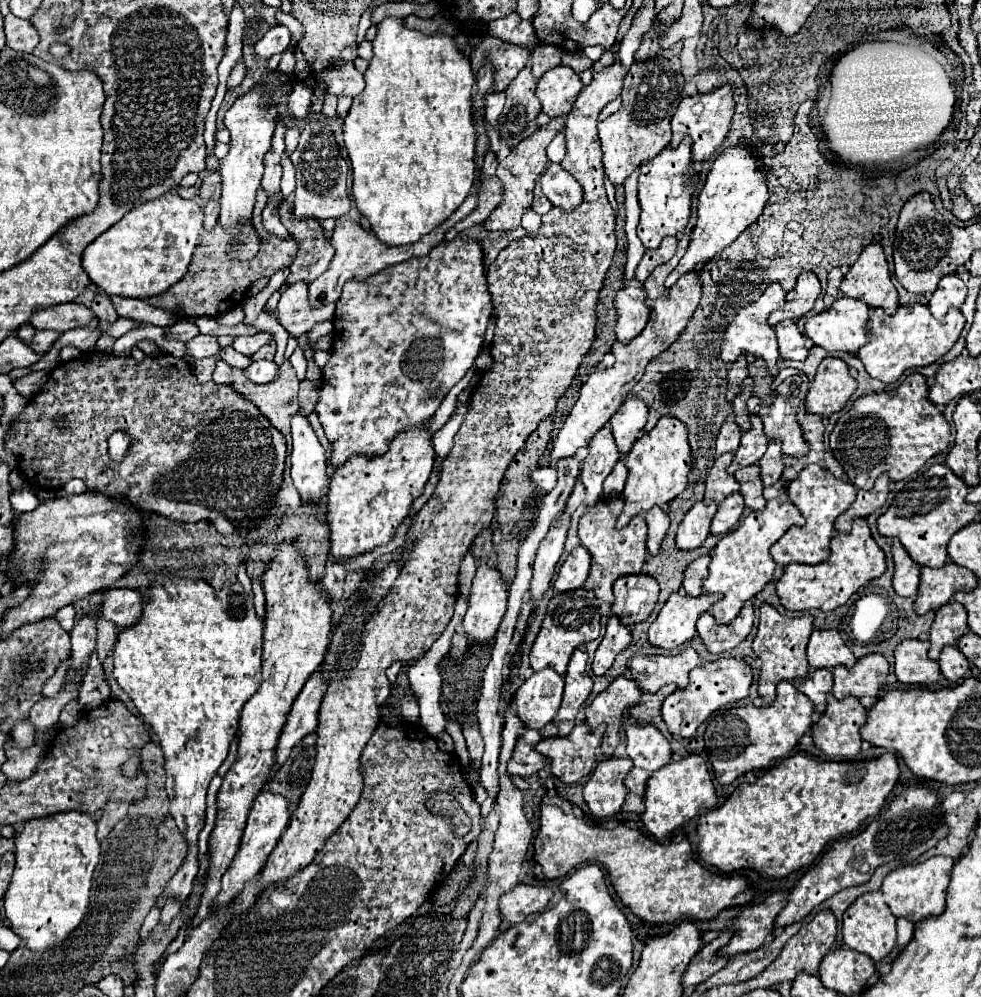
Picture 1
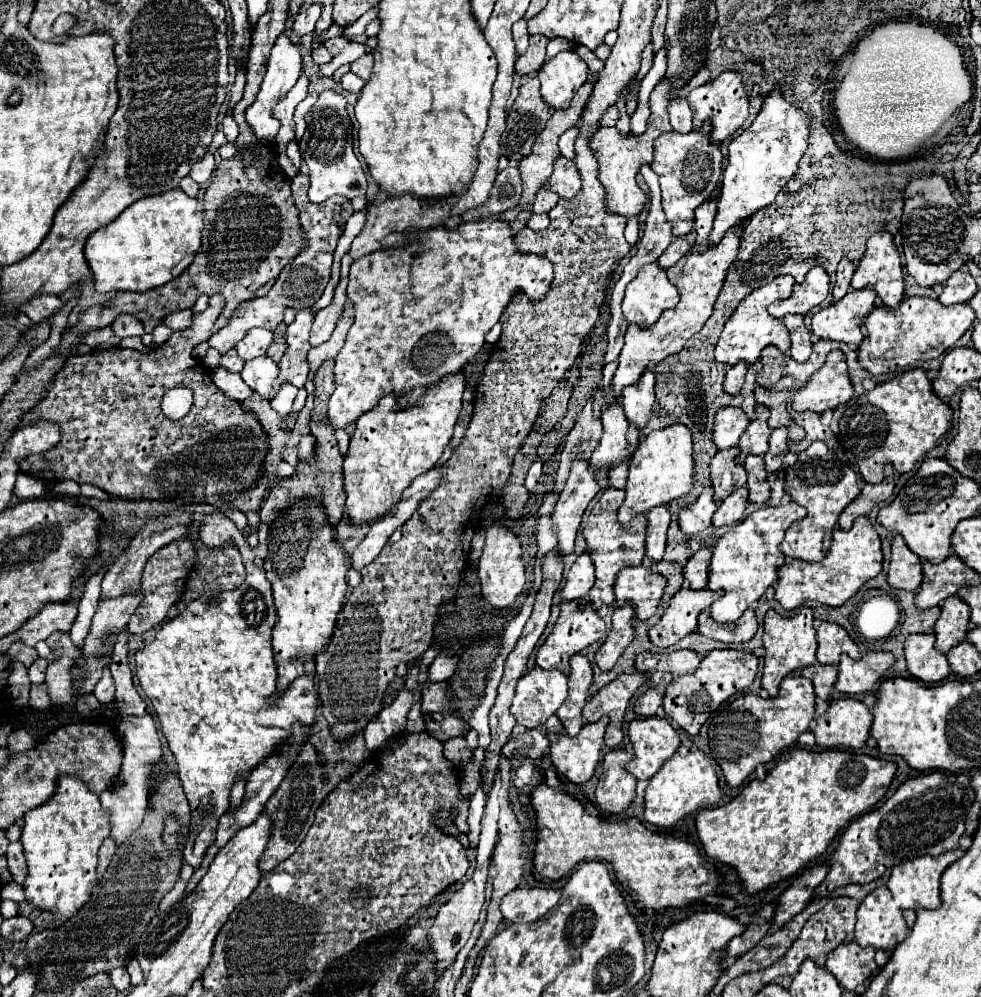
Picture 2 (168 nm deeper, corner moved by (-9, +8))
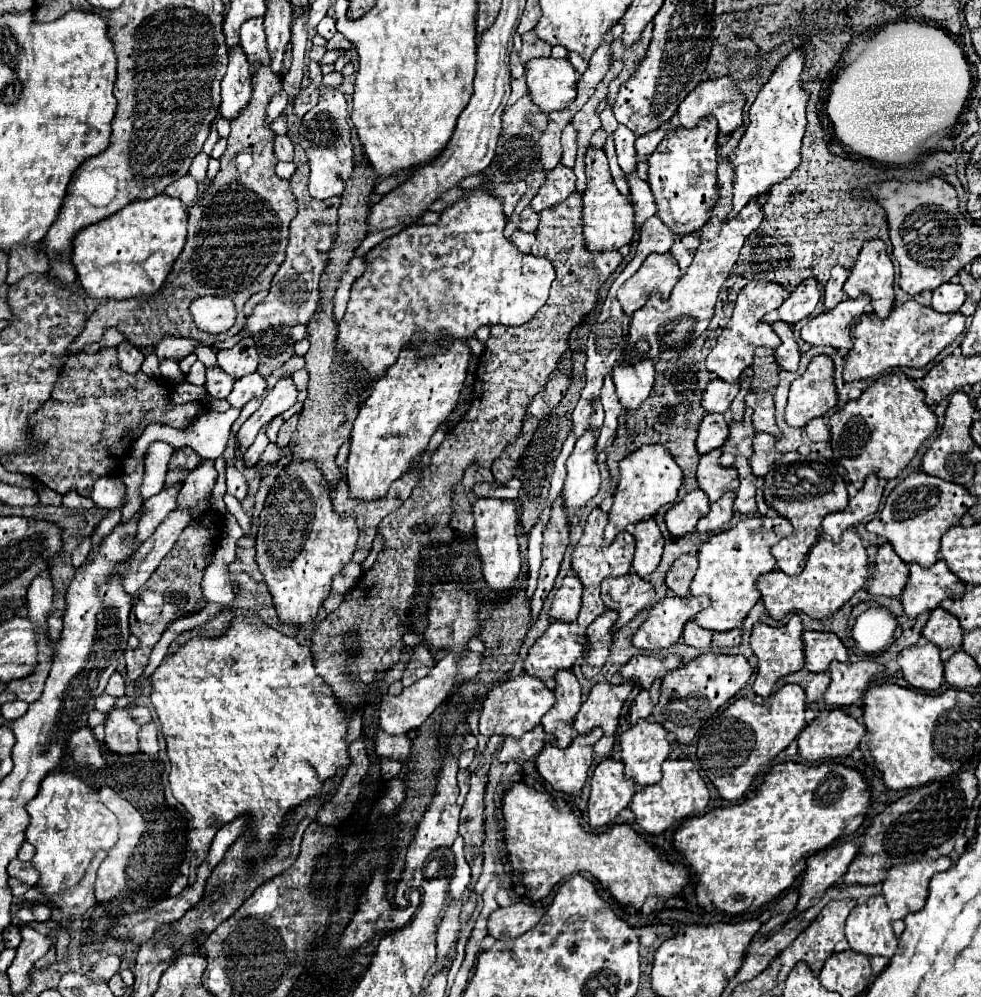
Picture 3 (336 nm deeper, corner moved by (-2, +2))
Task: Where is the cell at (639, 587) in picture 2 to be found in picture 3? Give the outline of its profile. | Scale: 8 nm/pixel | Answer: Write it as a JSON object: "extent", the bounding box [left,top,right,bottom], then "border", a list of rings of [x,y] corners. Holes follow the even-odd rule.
{"extent":[601,574,655,626],"border":[[[625,574],[619,578],[607,578],[601,582],[601,598],[607,608],[617,610],[619,626],[625,626],[647,604],[653,602],[655,590],[649,582],[637,574]]]}

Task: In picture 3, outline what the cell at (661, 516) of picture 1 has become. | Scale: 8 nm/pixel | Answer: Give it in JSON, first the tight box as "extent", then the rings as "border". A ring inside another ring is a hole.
{"extent":[633,518,663,578],"border":[[[653,518],[637,522],[633,536],[637,542],[633,570],[635,570],[635,574],[639,574],[643,578],[659,566],[661,552],[663,552],[663,536]]]}

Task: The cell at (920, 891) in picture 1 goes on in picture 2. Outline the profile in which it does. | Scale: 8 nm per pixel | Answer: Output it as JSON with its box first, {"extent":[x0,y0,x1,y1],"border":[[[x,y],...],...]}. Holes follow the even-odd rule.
{"extent":[888,848,964,910],"border":[[[956,848],[956,850],[948,850],[948,852],[940,854],[938,858],[924,856],[924,858],[902,862],[896,868],[892,868],[892,874],[890,874],[890,880],[888,880],[888,888],[890,888],[892,896],[894,896],[894,902],[902,910],[906,910],[906,908],[910,908],[910,910],[920,910],[920,908],[934,910],[934,908],[938,908],[942,904],[942,898],[940,898],[940,876],[952,862],[956,862],[962,856],[964,856],[964,850]]]}

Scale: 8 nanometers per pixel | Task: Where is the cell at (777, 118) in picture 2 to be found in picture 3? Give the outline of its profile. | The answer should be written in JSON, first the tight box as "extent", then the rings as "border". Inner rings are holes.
{"extent":[731,48,809,214],"border":[[[793,48],[791,54],[777,64],[769,82],[759,90],[757,100],[749,110],[749,126],[733,150],[731,158],[735,164],[735,186],[733,186],[733,212],[739,214],[743,206],[755,196],[763,196],[773,184],[783,182],[801,162],[801,140],[807,126],[805,108],[809,92],[803,90],[801,72],[805,66],[805,54],[801,48]]]}

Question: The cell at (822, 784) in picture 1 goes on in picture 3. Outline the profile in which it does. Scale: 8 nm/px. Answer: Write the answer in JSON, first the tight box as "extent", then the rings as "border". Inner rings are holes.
{"extent":[673,762,871,914],"border":[[[785,762],[771,768],[759,792],[751,800],[743,800],[741,804],[727,808],[715,808],[703,816],[685,820],[673,836],[673,846],[689,860],[691,868],[695,870],[695,896],[697,904],[703,910],[717,908],[727,914],[751,912],[787,890],[793,880],[805,870],[805,862],[811,854],[825,850],[843,836],[853,836],[863,824],[869,804],[871,790],[857,770],[833,762]]]}

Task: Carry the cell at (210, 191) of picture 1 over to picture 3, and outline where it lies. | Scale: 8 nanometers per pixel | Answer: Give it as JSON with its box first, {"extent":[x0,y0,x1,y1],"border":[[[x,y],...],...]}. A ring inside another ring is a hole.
{"extent":[71,66,297,356],"border":[[[259,66],[257,72],[253,74],[253,98],[251,98],[251,104],[241,112],[239,118],[235,118],[231,122],[231,134],[227,138],[227,150],[221,156],[221,170],[209,182],[207,190],[199,196],[199,200],[195,202],[195,208],[189,210],[187,242],[185,242],[185,248],[183,248],[181,256],[175,260],[173,270],[169,272],[169,278],[163,282],[161,290],[157,290],[151,296],[101,302],[95,308],[95,312],[89,316],[89,320],[85,324],[85,330],[79,334],[77,342],[73,342],[71,356],[81,352],[85,344],[99,342],[101,336],[103,336],[103,330],[111,328],[111,326],[121,330],[129,338],[129,342],[133,342],[133,346],[137,346],[137,348],[155,346],[155,344],[159,344],[167,336],[195,338],[195,340],[201,340],[203,344],[213,344],[217,340],[225,340],[225,338],[235,336],[245,326],[243,304],[255,292],[269,290],[273,276],[277,274],[281,262],[285,260],[285,248],[287,248],[287,240],[289,240],[289,224],[297,216],[297,202],[293,198],[289,180],[281,180],[275,174],[277,158],[273,154],[273,142],[271,142],[273,134],[265,126],[265,108],[267,108],[271,96],[281,92],[281,90],[283,90],[281,78],[277,74],[273,74],[271,68]],[[207,294],[211,294],[211,296],[229,296],[235,302],[235,306],[237,306],[237,322],[235,322],[235,326],[231,330],[227,330],[225,334],[221,334],[221,336],[213,336],[213,334],[201,332],[195,326],[193,318],[189,316],[189,304],[193,300],[197,300],[197,298],[201,298],[201,296],[207,296]]]}

